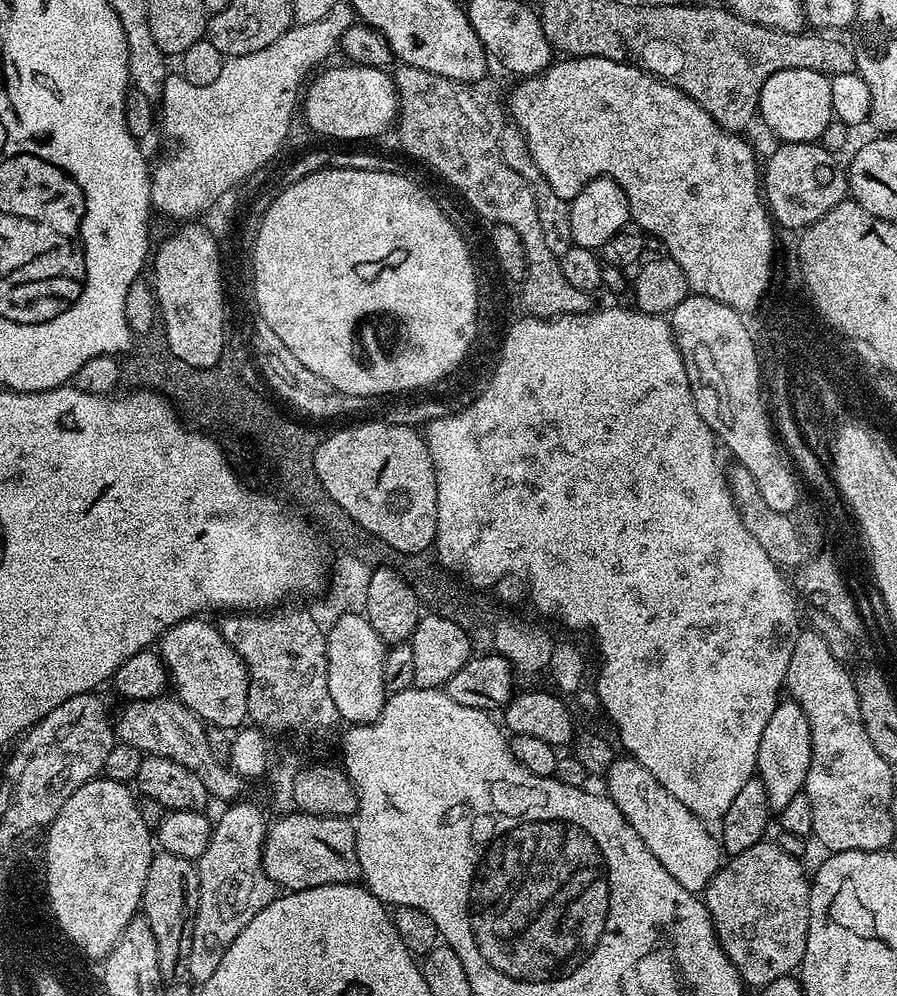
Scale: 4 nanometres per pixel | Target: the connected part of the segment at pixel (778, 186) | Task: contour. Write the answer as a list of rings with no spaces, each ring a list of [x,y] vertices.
[[[819,142],[810,144],[781,143],[772,152],[768,165],[762,168],[762,196],[777,225],[803,230],[818,222],[822,214],[834,210],[838,202],[849,195],[848,178],[843,167],[836,165],[837,157],[827,152]]]

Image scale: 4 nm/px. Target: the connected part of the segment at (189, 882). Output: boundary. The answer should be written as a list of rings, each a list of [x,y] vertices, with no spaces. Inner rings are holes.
[[[163,850],[153,855],[150,870],[146,870],[142,907],[143,919],[148,921],[150,930],[154,930],[161,977],[172,978],[168,976],[175,974],[179,964],[181,967],[182,957],[186,952],[186,941],[194,926],[199,889],[196,864],[193,861],[178,858],[178,854],[170,854]]]

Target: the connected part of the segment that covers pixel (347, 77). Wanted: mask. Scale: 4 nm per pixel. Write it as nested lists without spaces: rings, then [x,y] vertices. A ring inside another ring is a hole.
[[[364,64],[347,67],[325,67],[319,73],[321,76],[318,77],[319,75],[317,75],[307,85],[306,91],[302,96],[302,116],[304,112],[305,122],[318,135],[333,136],[336,140],[368,140],[371,136],[382,135],[387,128],[389,131],[398,119],[398,101],[396,99],[396,86],[393,77],[389,73],[387,76],[387,71],[384,68],[367,68]]]

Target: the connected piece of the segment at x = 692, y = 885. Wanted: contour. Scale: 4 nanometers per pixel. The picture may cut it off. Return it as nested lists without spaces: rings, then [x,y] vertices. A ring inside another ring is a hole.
[[[629,756],[617,757],[604,775],[606,781],[605,793],[608,798],[618,806],[623,816],[631,824],[644,844],[650,850],[652,856],[658,858],[668,875],[675,878],[677,882],[688,892],[703,893],[709,881],[719,870],[724,862],[724,851],[719,839],[707,829],[709,828],[699,816],[696,816],[688,807],[683,806],[674,794],[668,790],[637,760]]]

